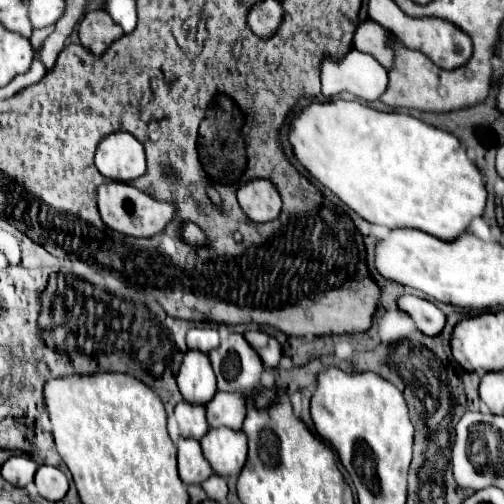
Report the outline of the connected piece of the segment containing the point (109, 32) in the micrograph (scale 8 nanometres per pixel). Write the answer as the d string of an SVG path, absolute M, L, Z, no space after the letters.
M92 11L80 23L80 43L96 53L102 55L116 39L120 39L122 27L114 23L114 19L106 11Z

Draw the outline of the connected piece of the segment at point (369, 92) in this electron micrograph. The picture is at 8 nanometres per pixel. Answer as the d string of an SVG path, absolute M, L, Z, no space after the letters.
M356 49L348 51L342 59L324 57L320 63L322 95L332 97L336 93L352 93L358 99L376 101L386 91L388 75L386 69Z

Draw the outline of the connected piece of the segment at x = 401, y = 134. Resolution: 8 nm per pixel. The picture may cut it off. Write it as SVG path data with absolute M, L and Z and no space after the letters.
M358 101L310 103L290 123L290 147L298 163L312 181L328 187L344 205L368 223L384 227L412 227L436 235L438 239L456 239L464 233L474 217L480 217L486 205L484 177L468 159L460 141L420 119L404 113L384 113Z

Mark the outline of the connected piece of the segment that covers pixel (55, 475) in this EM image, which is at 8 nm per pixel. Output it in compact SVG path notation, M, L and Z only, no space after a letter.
M42 465L36 473L36 489L48 501L60 501L68 491L68 479L58 467Z

